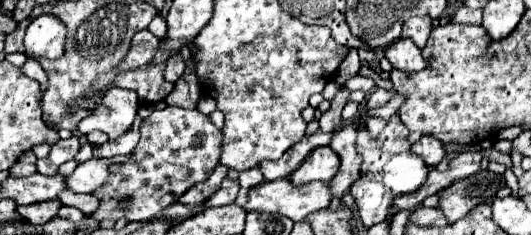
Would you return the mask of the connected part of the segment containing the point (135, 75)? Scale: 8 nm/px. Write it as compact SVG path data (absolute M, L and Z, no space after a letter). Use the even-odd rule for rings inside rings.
M146 64L138 70L132 70L132 72L122 72L114 86L122 86L122 88L130 88L134 92L138 92L140 100L142 102L148 102L148 104L156 104L160 100L164 100L170 90L174 88L174 84L166 82L164 80L164 64Z

